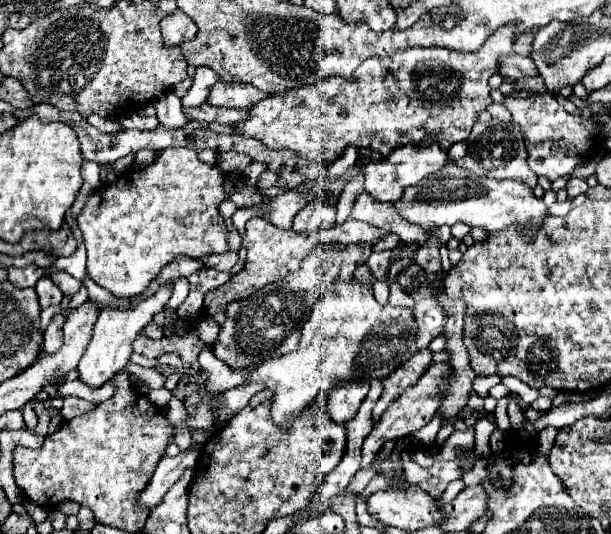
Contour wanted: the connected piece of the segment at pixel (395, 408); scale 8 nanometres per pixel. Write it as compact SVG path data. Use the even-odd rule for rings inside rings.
M432 363L428 369L426 369L426 375L422 375L422 379L418 379L418 383L414 383L414 387L408 387L408 391L404 391L394 403L390 409L386 409L382 413L382 419L378 421L378 427L374 427L370 431L370 435L366 437L364 441L364 459L362 459L362 467L366 467L368 463L372 463L372 459L380 453L382 445L390 439L398 439L402 437L404 433L410 435L412 431L418 431L422 429L424 425L428 425L432 421L432 417L436 415L438 411L438 383L442 383L442 379L446 379L446 375L450 373L448 371L450 367L446 367L446 363Z

